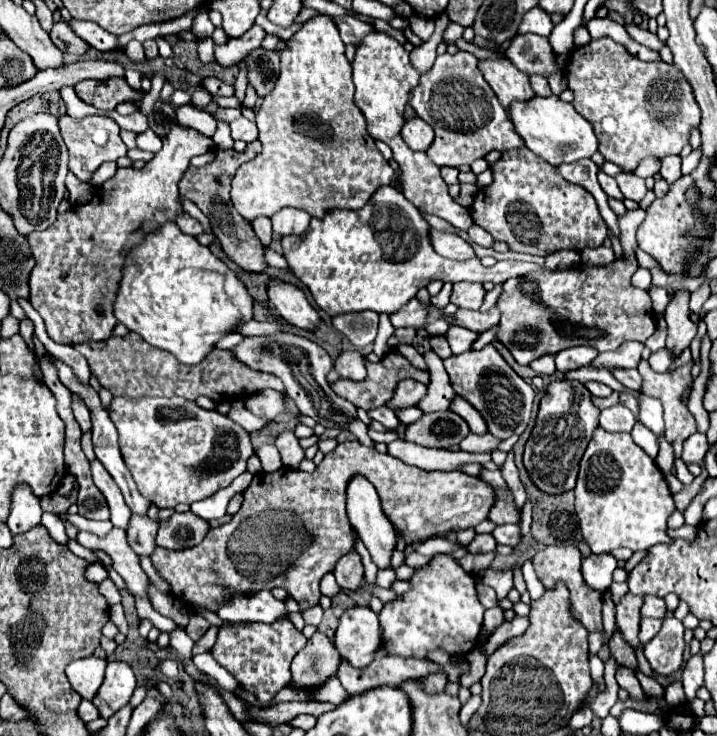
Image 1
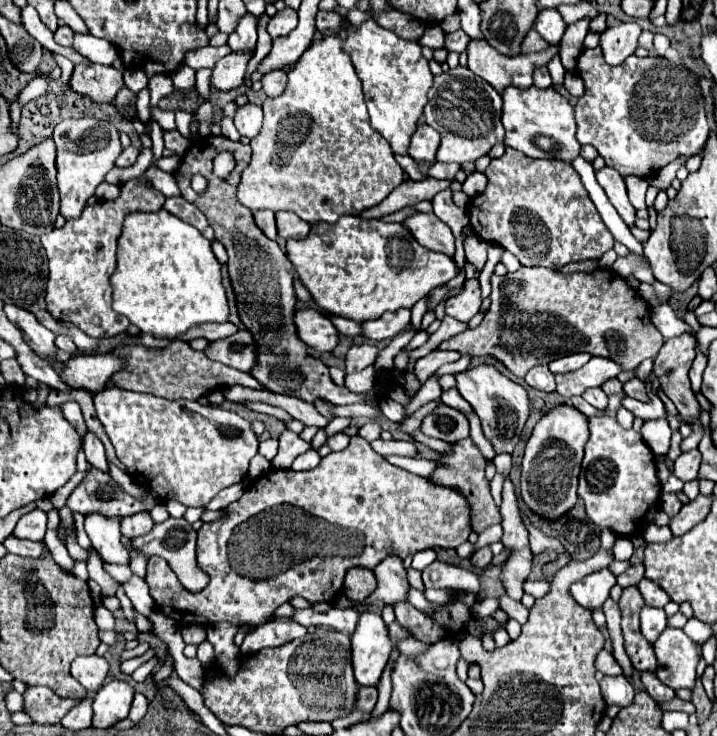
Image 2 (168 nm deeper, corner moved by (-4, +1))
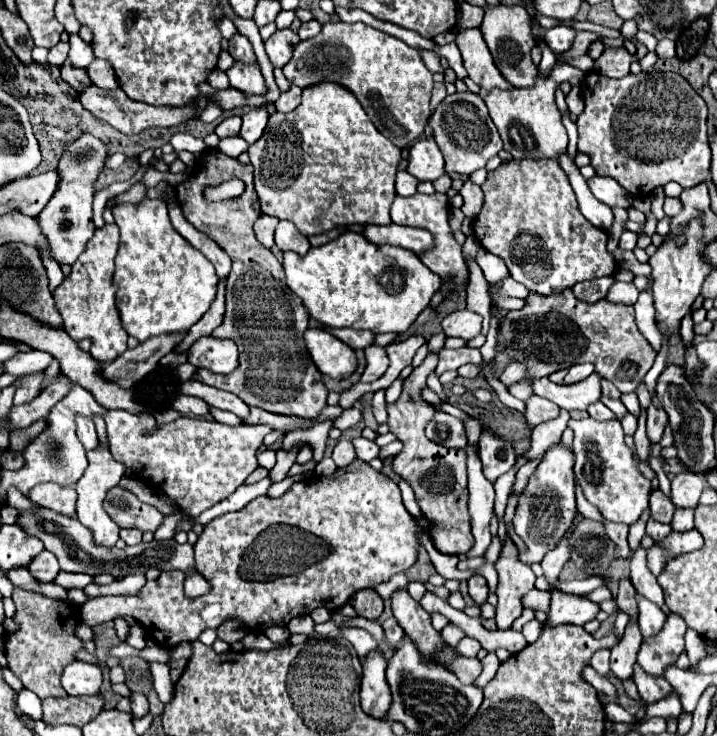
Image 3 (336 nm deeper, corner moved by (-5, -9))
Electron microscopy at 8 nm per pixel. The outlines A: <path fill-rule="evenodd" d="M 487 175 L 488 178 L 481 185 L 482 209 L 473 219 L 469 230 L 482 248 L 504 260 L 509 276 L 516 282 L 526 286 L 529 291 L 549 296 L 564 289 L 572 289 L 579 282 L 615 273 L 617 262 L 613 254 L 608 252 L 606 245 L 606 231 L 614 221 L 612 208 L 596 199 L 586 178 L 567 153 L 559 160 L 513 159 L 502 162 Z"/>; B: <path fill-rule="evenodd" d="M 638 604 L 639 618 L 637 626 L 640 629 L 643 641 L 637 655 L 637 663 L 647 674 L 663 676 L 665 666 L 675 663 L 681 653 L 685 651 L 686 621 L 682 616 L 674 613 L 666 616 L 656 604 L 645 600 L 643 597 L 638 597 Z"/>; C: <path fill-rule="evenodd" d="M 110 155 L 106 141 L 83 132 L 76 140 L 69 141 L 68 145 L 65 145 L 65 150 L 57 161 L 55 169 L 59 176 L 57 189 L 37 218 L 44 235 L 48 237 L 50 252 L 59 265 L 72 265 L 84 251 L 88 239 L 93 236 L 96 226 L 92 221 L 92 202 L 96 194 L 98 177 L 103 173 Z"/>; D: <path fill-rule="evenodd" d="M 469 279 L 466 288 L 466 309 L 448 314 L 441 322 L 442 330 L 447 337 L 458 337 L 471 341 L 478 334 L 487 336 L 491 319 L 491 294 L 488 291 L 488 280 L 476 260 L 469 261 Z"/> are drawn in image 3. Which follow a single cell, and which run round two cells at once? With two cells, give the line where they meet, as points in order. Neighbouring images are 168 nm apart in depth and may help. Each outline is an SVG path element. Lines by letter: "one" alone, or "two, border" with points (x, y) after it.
A: two, border (558, 160), (575, 193), (579, 211), (593, 225), (601, 227), (605, 231)
B: two, border (667, 616), (656, 635), (643, 639)
C: one
D: two, border (466, 309), (475, 311), (481, 316), (480, 332)

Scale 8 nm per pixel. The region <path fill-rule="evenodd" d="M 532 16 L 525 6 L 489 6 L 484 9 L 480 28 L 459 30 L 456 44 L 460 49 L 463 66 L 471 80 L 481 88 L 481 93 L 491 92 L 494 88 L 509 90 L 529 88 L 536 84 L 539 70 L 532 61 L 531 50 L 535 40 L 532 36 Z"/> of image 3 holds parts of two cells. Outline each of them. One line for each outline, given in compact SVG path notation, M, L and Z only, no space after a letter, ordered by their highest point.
M501 3L484 9L484 18L479 30L482 31L485 44L492 53L501 75L515 88L529 88L534 86L538 79L539 70L531 57L531 50L536 44L532 36L532 24L532 16L525 6L504 6Z
M479 28L461 29L457 33L455 42L460 49L463 66L470 79L481 88L482 94L494 88L509 90L515 87L501 75Z

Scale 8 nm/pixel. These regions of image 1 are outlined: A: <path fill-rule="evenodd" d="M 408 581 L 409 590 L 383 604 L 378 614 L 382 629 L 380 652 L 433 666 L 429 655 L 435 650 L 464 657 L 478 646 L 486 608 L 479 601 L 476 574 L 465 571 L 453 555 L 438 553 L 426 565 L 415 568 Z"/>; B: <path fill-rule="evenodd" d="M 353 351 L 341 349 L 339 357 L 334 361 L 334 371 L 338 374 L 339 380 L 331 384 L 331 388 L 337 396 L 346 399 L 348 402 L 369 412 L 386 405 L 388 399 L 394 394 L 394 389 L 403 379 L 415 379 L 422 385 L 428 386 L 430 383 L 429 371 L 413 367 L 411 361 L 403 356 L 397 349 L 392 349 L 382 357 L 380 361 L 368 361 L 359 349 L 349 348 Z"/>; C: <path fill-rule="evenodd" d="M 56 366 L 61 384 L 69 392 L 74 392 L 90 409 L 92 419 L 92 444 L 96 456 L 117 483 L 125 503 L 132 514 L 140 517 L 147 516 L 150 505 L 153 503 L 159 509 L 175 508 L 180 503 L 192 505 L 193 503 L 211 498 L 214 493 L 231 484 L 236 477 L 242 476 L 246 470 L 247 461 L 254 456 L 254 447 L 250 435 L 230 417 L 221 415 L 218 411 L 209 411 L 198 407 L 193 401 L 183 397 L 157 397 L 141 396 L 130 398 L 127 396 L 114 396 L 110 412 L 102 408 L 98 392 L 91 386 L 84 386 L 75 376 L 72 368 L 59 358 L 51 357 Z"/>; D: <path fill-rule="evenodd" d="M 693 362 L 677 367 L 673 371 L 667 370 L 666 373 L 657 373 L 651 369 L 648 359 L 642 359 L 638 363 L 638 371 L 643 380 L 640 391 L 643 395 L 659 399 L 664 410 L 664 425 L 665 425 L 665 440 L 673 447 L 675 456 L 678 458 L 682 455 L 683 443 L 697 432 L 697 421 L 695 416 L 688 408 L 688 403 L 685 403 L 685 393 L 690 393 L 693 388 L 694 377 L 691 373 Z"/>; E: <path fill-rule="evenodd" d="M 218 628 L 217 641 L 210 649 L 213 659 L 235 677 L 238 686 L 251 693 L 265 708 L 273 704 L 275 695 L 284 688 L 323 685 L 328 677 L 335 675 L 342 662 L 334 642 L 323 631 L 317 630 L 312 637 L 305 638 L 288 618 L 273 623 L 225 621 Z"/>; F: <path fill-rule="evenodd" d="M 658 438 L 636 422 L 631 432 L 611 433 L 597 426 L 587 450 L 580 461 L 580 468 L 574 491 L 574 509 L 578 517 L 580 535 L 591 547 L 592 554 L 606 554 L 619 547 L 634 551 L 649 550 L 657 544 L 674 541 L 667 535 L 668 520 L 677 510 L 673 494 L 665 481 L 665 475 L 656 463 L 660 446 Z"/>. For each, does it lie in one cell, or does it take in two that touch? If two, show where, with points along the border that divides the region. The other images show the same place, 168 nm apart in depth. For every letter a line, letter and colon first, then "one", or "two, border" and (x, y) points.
A: one
B: two, border (364, 357), (365, 377), (362, 380), (339, 380)
C: two, border (109, 412), (109, 418), (118, 432), (119, 450), (125, 467), (138, 492), (151, 503)
D: one
E: two, border (308, 638), (304, 646), (290, 662), (292, 686)
F: two, border (630, 432), (631, 438), (655, 460)

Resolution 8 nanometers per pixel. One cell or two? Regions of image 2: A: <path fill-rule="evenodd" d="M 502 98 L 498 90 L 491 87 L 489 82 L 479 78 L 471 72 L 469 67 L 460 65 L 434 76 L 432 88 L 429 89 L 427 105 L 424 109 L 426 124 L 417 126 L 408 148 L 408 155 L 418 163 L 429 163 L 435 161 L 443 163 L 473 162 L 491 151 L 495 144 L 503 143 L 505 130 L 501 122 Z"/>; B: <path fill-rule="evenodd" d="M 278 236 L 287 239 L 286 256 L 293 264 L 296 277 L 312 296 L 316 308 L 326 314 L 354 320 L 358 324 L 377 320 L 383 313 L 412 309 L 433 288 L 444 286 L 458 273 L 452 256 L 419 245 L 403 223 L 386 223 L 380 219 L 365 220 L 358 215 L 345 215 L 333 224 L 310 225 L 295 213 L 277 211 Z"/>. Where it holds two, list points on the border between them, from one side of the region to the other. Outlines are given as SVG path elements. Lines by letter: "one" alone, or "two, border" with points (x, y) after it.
A: two, border (426, 123), (439, 134), (439, 145), (435, 153), (436, 160)
B: two, border (312, 225), (304, 238), (287, 239)

